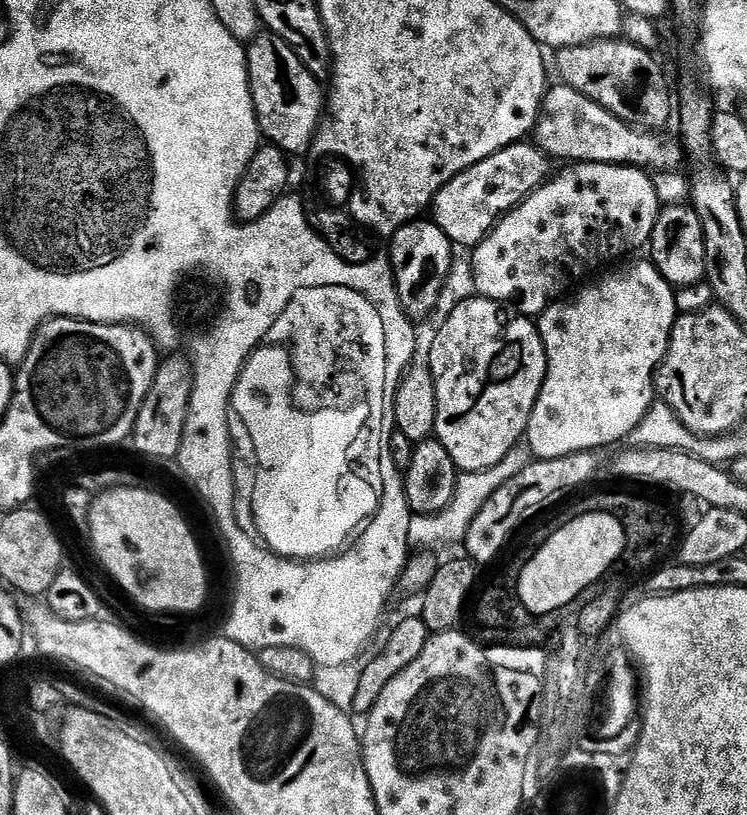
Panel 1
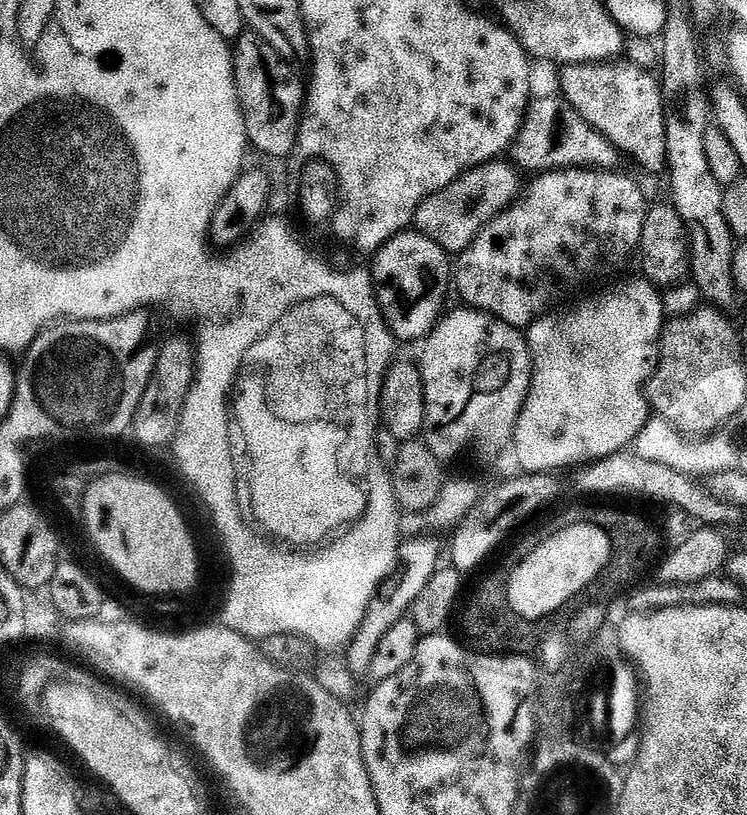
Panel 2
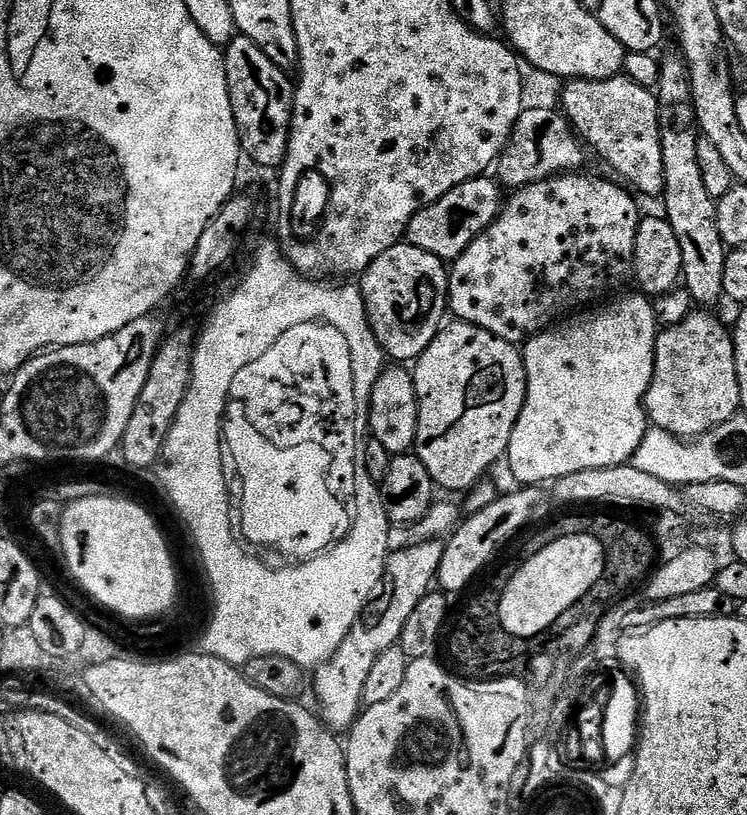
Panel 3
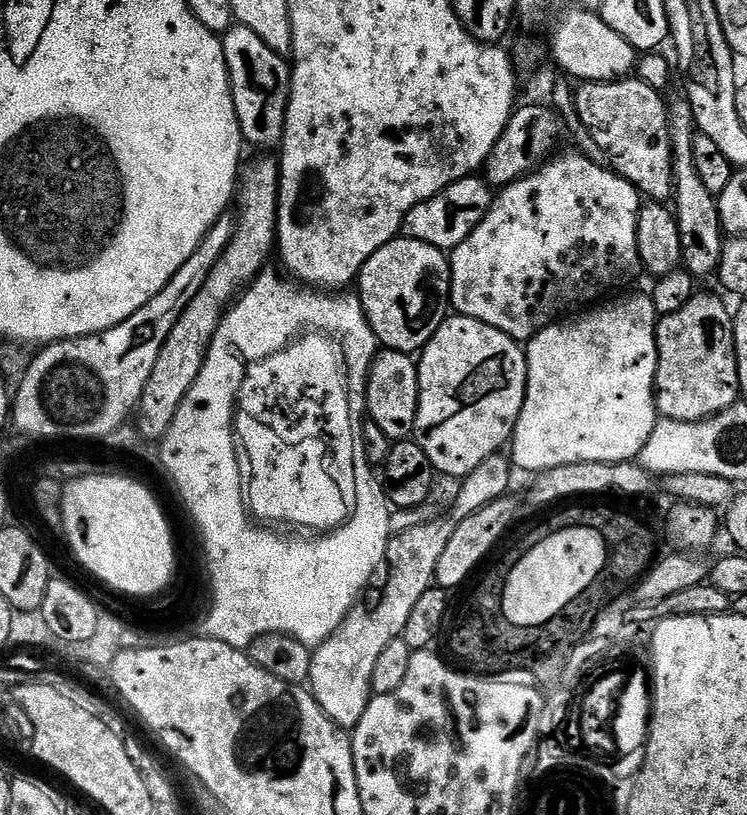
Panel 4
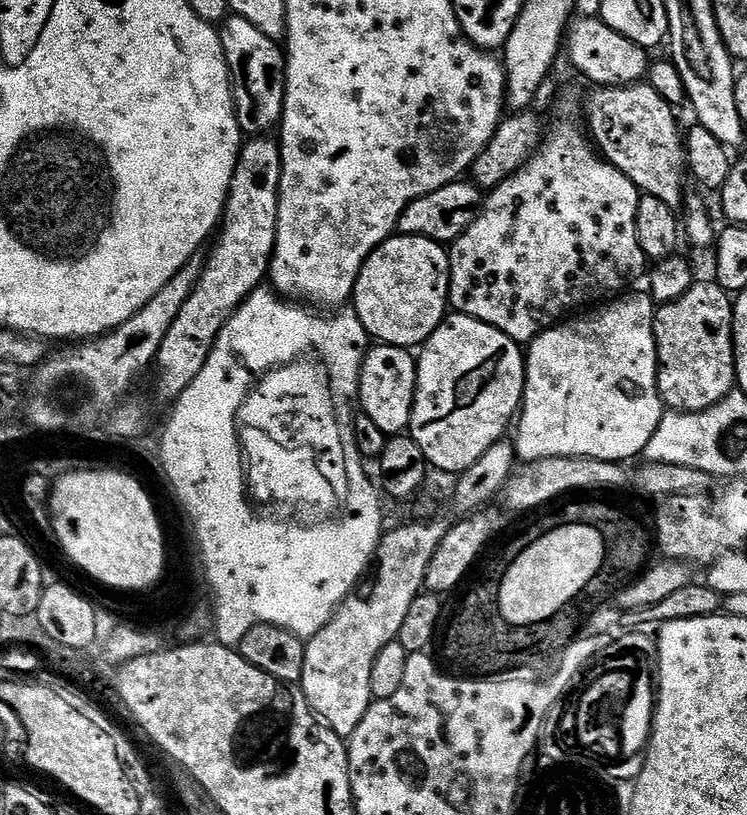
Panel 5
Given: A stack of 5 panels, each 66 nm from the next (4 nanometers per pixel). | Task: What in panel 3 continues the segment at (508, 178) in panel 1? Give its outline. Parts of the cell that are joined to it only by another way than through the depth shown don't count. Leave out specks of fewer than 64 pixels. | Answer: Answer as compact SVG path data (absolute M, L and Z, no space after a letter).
M487 175L476 176L472 180L454 186L450 194L438 198L438 202L418 210L418 214L410 218L406 233L407 243L434 254L439 260L445 262L457 260L470 246L470 242L474 242L474 238L487 232L488 227L499 216L502 207L500 192L502 193L501 185Z

